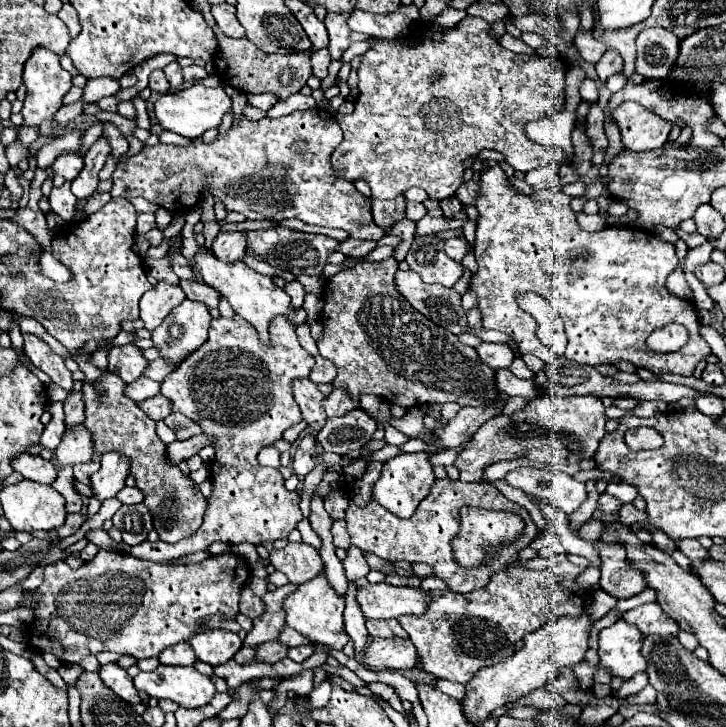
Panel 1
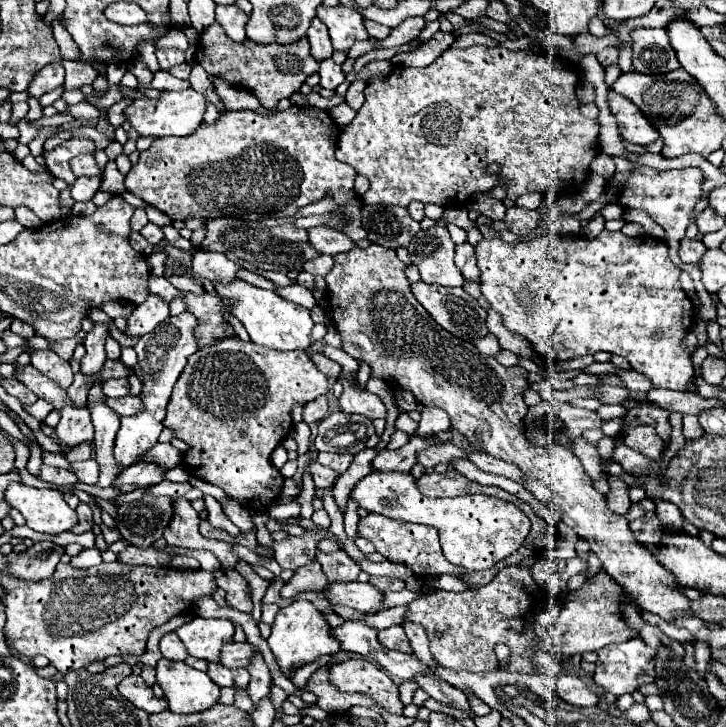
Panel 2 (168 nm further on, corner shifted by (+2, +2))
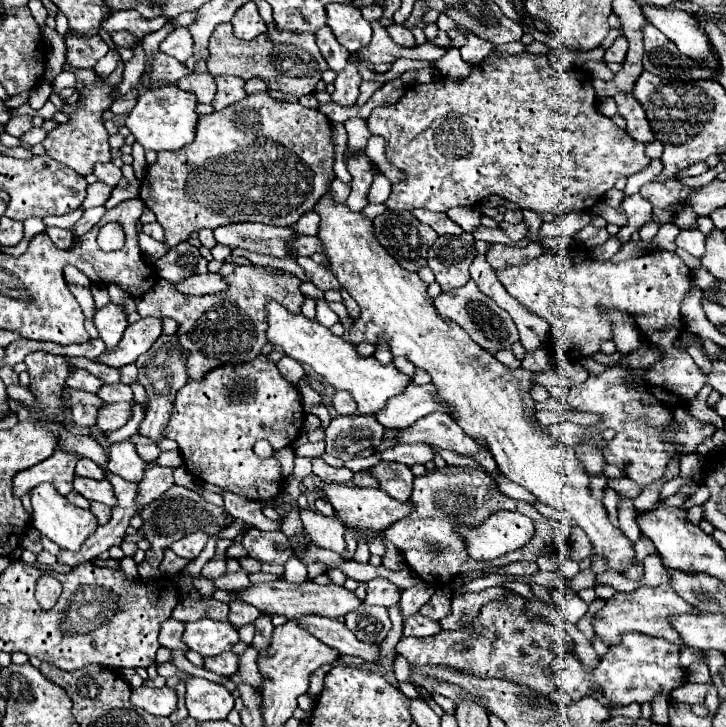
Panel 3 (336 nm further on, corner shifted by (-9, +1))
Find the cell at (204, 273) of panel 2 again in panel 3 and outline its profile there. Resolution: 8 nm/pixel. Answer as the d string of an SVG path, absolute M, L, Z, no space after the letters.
M206 272L206 274L196 274L196 276L186 278L184 284L178 284L176 288L184 294L196 294L196 296L200 296L200 294L218 294L218 292L228 290L228 282L220 272L216 272L216 274Z

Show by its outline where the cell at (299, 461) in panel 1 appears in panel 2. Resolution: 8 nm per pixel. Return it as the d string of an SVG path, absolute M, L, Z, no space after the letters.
M311 463L309 471L311 471L311 475L313 475L313 481L315 481L315 487L317 487L317 489L333 487L335 481L337 481L337 477L339 477L337 471L333 471L333 469L329 469L329 467L323 467L323 465L319 465L319 463Z

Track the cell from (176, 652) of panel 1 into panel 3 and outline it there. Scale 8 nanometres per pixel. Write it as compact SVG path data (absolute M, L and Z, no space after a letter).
M166 620L160 628L160 644L170 648L170 650L180 650L180 652L188 652L190 648L184 646L182 642L182 632L184 632L184 624L176 622L176 620Z

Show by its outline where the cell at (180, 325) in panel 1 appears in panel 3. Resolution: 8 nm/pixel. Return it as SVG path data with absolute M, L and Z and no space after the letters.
M162 334L156 344L144 352L144 356L140 356L136 360L138 366L138 380L140 384L146 388L148 392L148 410L144 414L144 420L138 426L138 434L150 438L152 442L160 442L164 438L164 430L170 422L172 410L174 410L174 400L176 400L176 392L186 384L188 380L188 368L186 368L186 356L180 348L178 336L176 334Z

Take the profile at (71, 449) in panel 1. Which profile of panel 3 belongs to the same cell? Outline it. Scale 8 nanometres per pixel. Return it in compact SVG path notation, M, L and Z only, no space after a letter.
M120 402L120 404L110 404L98 410L96 418L96 428L100 432L112 432L122 428L130 418L130 402Z

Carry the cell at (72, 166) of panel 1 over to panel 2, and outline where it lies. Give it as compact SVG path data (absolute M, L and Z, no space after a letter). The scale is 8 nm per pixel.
M77 155L71 159L71 169L77 177L81 175L99 175L101 169L99 165L95 163L95 157L93 155Z

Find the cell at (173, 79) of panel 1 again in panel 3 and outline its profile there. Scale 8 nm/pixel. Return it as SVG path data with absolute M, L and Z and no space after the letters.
M188 26L176 28L172 34L168 34L166 40L160 42L160 50L164 54L176 58L178 62L186 62L188 58L192 58L194 56L194 40L192 40Z

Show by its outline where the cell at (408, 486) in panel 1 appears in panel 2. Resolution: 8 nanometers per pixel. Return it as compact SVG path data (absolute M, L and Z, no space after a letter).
M369 473L351 489L349 497L369 513L435 527L443 533L439 539L447 561L465 567L467 571L489 569L497 561L515 553L523 545L529 527L527 517L519 507L499 498L483 494L436 500L423 497L411 473Z

